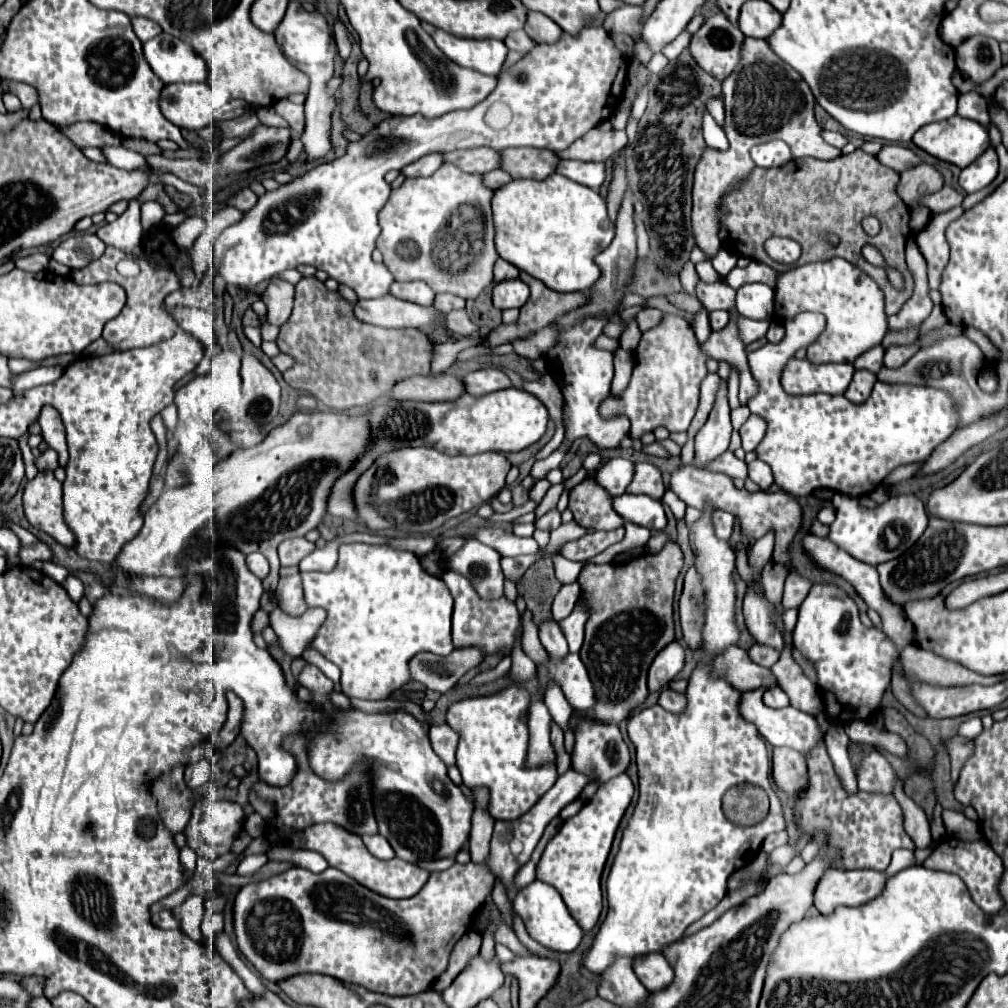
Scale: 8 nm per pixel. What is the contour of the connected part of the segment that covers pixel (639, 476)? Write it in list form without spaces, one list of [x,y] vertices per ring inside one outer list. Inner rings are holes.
[[[647,462],[635,464],[635,478],[633,478],[631,486],[627,488],[627,492],[647,494],[647,496],[659,500],[665,492],[665,484],[663,484],[659,468],[653,464],[647,464]]]

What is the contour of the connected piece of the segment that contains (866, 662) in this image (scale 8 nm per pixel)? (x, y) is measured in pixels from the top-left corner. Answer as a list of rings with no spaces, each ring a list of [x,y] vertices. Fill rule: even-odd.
[[[815,584],[803,604],[799,606],[799,620],[793,630],[795,648],[801,652],[805,660],[809,660],[817,674],[817,686],[823,692],[825,712],[835,720],[835,708],[841,708],[841,716],[847,720],[869,720],[871,714],[881,706],[881,698],[885,688],[891,684],[891,666],[897,656],[893,642],[879,628],[865,628],[859,620],[859,612],[855,602],[835,586]]]

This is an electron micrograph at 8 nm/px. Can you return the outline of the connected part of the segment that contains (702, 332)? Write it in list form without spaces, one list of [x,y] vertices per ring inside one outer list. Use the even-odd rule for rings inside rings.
[[[701,308],[697,314],[695,314],[695,318],[693,318],[693,332],[695,332],[695,336],[697,336],[697,340],[699,342],[705,342],[707,340],[707,336],[711,334],[711,326],[709,326],[709,312],[705,310],[705,308]]]

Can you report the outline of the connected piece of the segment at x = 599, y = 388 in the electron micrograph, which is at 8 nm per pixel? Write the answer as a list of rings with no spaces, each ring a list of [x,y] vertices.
[[[627,190],[617,214],[617,232],[613,242],[599,254],[597,262],[603,270],[601,282],[589,290],[589,296],[583,306],[569,310],[567,314],[559,316],[551,326],[557,328],[557,344],[545,354],[549,372],[559,376],[555,380],[565,398],[565,440],[563,444],[545,460],[537,460],[533,464],[531,476],[541,480],[549,470],[559,468],[567,450],[571,448],[573,440],[589,438],[597,448],[617,448],[621,438],[629,434],[629,418],[617,414],[613,418],[605,418],[601,414],[603,400],[611,394],[611,380],[613,380],[613,354],[595,348],[595,340],[603,334],[603,328],[609,324],[611,316],[619,316],[623,312],[623,300],[629,294],[629,286],[635,278],[635,260],[637,258],[637,234],[635,234],[635,218],[633,218],[633,192]]]

